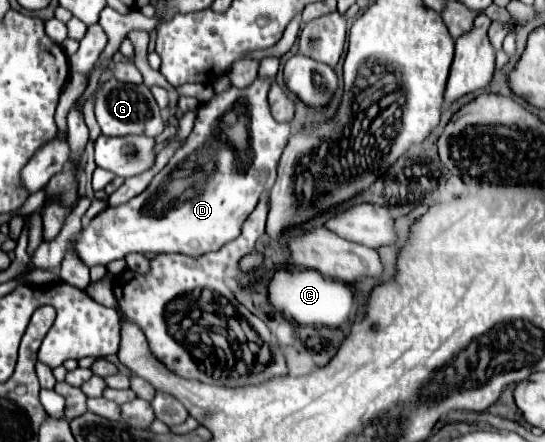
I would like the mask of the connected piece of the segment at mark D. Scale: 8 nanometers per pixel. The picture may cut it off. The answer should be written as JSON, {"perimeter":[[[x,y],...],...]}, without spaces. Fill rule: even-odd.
{"perimeter":[[[255,80],[249,88],[229,88],[227,92],[215,94],[207,104],[199,108],[199,116],[195,120],[193,132],[187,136],[185,146],[181,146],[175,156],[169,160],[165,170],[161,170],[149,188],[131,198],[127,204],[121,204],[117,208],[107,208],[101,214],[97,214],[89,228],[83,228],[79,234],[75,234],[69,242],[73,252],[79,256],[79,260],[87,266],[107,266],[113,260],[125,258],[127,254],[139,252],[139,254],[161,254],[161,252],[179,252],[185,256],[201,256],[205,252],[213,252],[223,248],[227,242],[235,240],[241,234],[243,222],[249,218],[253,208],[259,202],[259,196],[268,191],[274,185],[277,178],[277,164],[281,158],[281,152],[285,150],[285,144],[291,136],[291,126],[285,126],[283,122],[275,122],[271,116],[269,104],[267,104],[267,90],[271,80]],[[229,116],[237,116],[243,120],[243,130],[237,134],[237,130],[231,128]]]}

